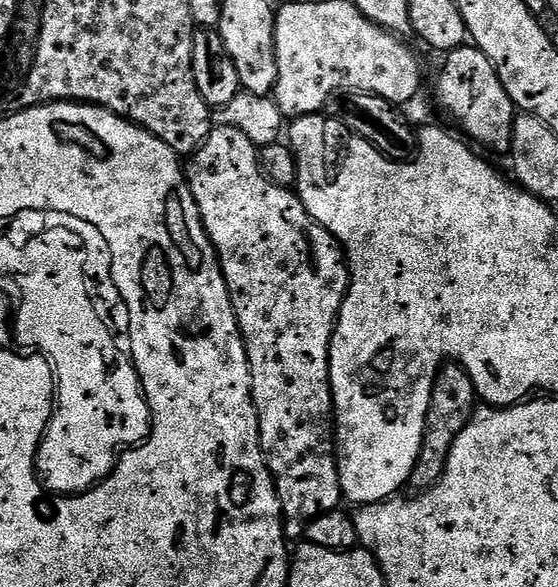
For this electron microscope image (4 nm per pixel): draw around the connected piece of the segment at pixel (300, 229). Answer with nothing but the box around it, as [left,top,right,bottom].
[185,125,349,539]

